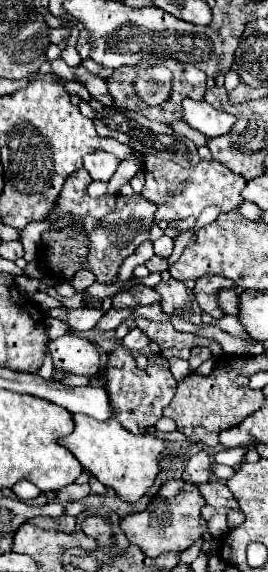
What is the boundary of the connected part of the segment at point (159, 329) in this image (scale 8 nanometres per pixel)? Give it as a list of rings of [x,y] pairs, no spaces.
[[[136,320],[136,326],[162,350],[164,348],[194,348],[194,346],[210,346],[212,356],[216,358],[222,352],[222,346],[216,340],[200,338],[196,334],[182,334],[174,330],[170,322],[150,322],[150,320]]]

